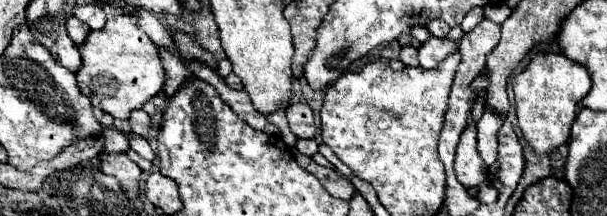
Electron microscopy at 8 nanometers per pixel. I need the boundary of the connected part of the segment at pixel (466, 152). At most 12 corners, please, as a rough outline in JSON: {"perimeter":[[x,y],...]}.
{"perimeter":[[472,119],[460,137],[454,171],[466,189],[486,179]]}

